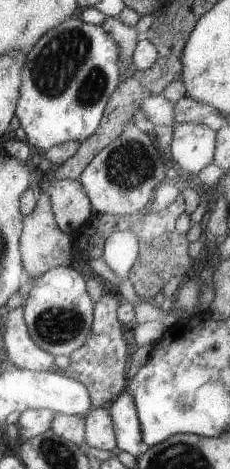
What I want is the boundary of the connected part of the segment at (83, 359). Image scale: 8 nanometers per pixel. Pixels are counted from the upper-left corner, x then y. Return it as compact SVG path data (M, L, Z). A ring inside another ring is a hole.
M103 291L101 298L99 298L94 305L91 331L89 332L85 343L68 357L70 359L69 365L64 368L65 376L85 386L92 408L109 406L109 404L116 400L116 397L119 396L119 394L122 394L122 392L126 390L128 382L124 375L125 363L128 362L127 346L125 346L125 340L123 338L124 327L120 325L116 318L116 311L120 303L117 302L117 298L115 298L113 294L108 293L109 292L107 291Z

